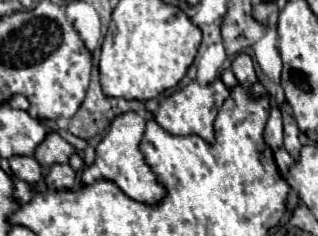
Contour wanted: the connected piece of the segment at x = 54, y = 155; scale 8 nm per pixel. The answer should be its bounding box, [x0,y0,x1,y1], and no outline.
[35,131,75,165]

